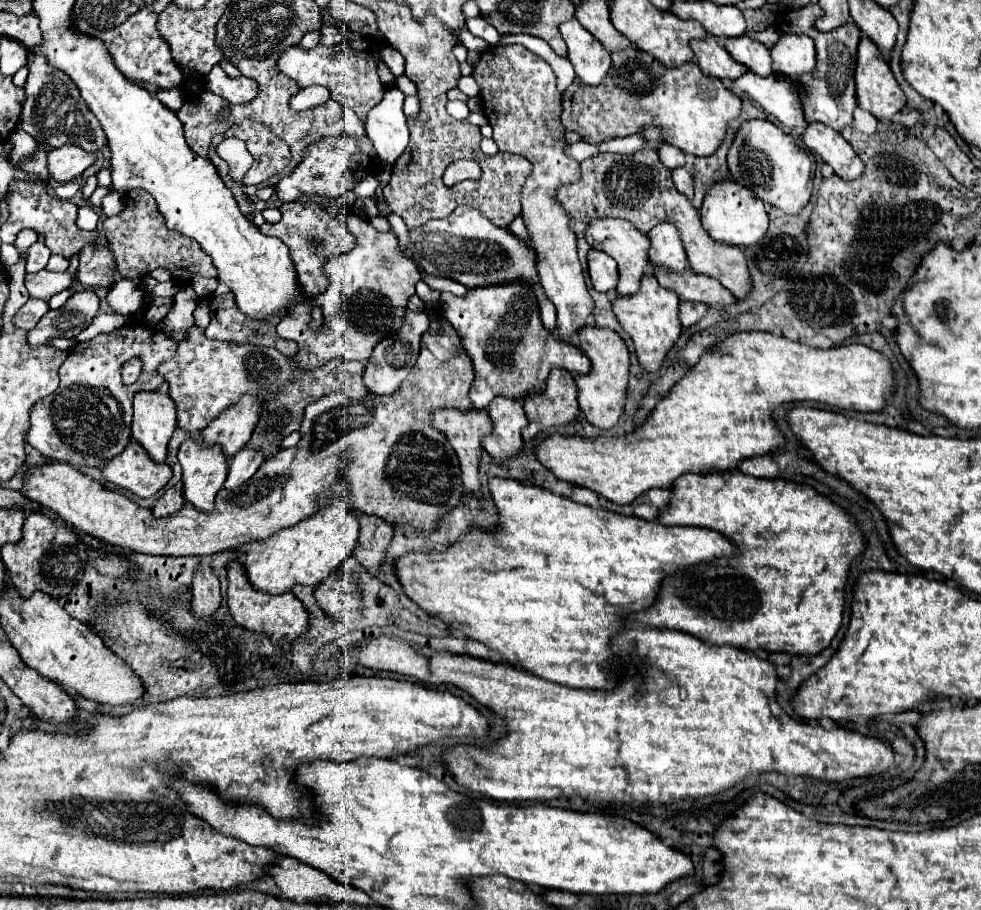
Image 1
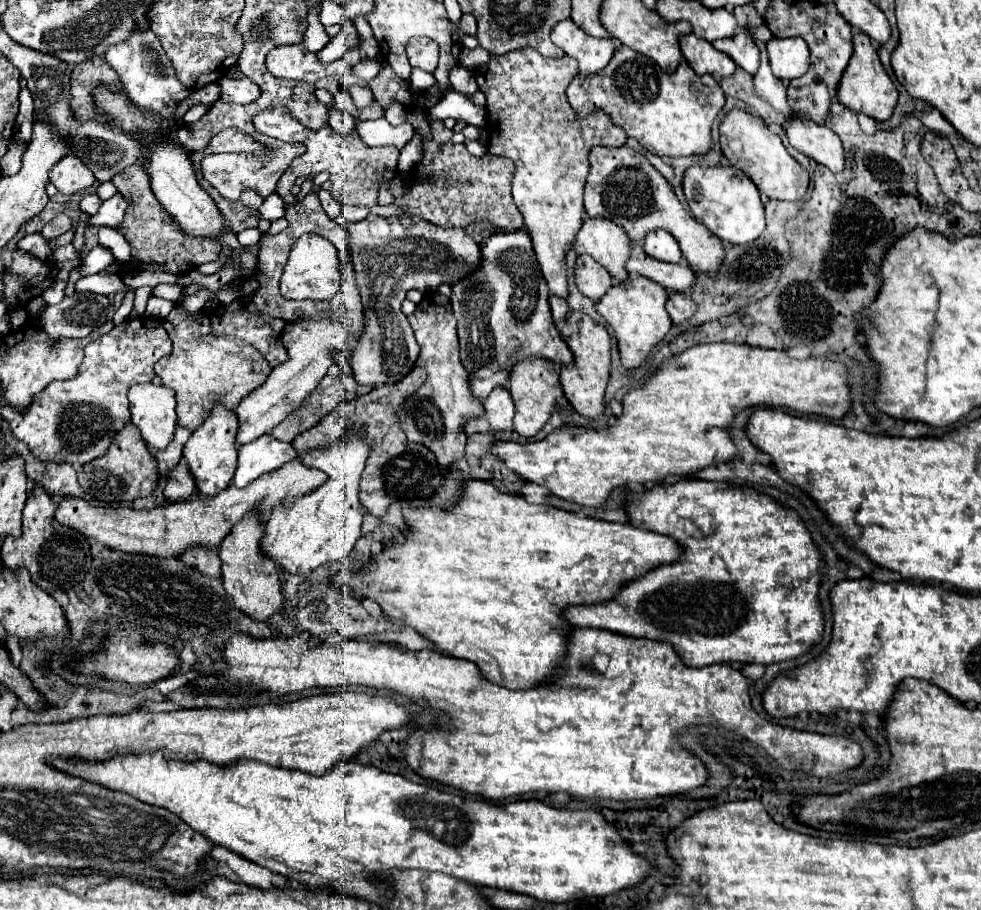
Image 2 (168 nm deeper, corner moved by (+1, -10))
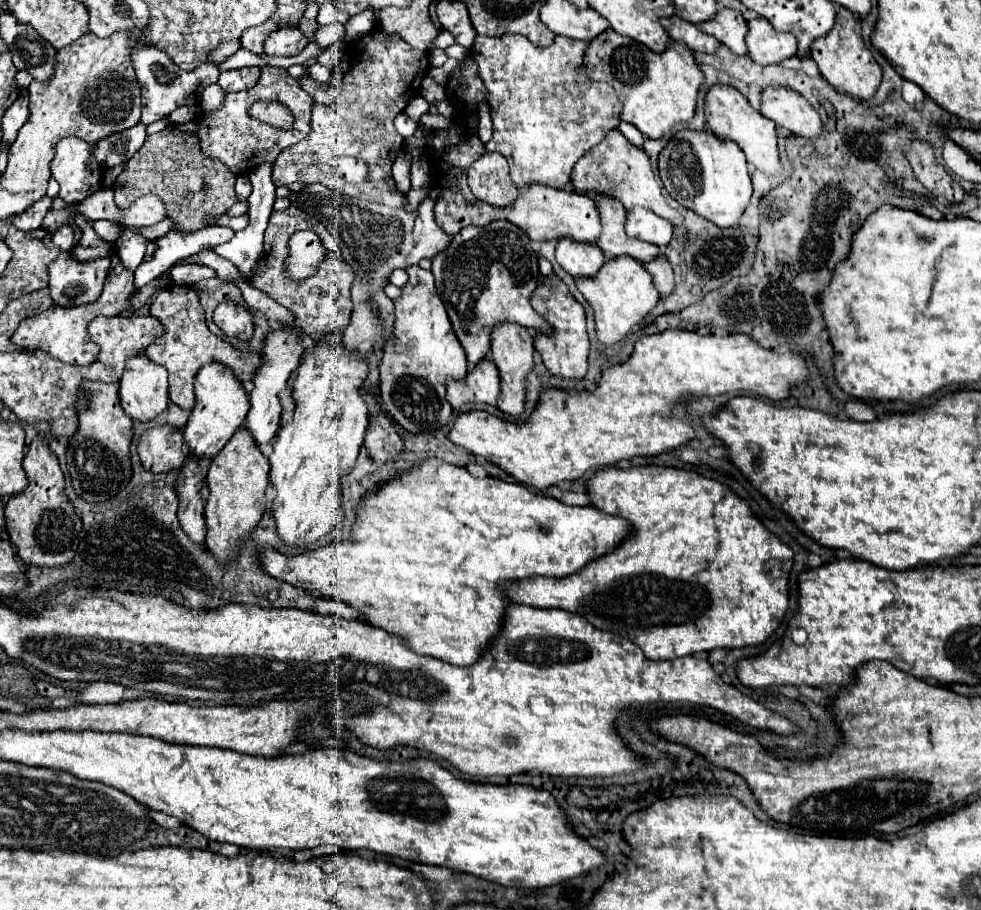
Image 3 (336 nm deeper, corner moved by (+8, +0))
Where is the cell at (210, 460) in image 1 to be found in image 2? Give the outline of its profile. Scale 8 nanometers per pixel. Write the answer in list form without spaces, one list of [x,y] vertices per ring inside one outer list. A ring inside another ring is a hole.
[[[216,406],[212,414],[206,418],[206,422],[188,438],[184,444],[184,460],[190,466],[190,472],[196,482],[198,496],[202,498],[214,498],[220,494],[226,486],[230,486],[234,472],[236,472],[236,458],[238,450],[234,446],[234,436],[236,436],[236,420],[232,410],[226,410],[224,406]]]

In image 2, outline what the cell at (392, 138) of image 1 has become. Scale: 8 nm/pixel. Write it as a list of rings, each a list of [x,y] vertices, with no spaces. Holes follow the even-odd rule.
[[[378,118],[378,120],[358,122],[358,136],[368,146],[378,146],[378,148],[394,146],[402,150],[412,140],[414,130],[408,122],[400,126],[392,126],[386,118]]]

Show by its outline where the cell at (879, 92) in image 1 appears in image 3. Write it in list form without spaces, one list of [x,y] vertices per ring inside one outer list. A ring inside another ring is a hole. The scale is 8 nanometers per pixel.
[[[843,6],[837,8],[835,26],[831,28],[831,32],[825,34],[823,38],[817,38],[811,44],[811,56],[817,62],[821,76],[831,86],[845,88],[847,94],[857,98],[857,100],[869,100],[875,94],[875,90],[879,88],[879,84],[881,84],[881,68],[875,62],[873,54],[863,44],[861,24],[859,24],[857,16],[851,14],[851,10],[847,10]]]

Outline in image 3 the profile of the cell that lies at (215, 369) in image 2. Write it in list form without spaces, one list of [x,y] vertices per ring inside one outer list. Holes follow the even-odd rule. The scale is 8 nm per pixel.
[[[169,286],[169,288],[161,290],[151,304],[151,316],[161,322],[163,334],[145,348],[145,356],[167,368],[171,402],[175,402],[181,408],[191,410],[195,404],[195,396],[193,396],[195,374],[203,364],[217,360],[217,362],[229,366],[235,372],[235,376],[239,376],[241,382],[245,382],[253,379],[259,368],[259,356],[255,352],[241,352],[241,350],[233,348],[229,342],[215,336],[207,328],[205,312],[191,286]],[[187,288],[191,288],[191,290],[187,290]]]

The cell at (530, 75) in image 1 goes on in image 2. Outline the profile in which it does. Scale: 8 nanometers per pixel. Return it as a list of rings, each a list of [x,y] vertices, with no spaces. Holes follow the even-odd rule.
[[[522,48],[522,50],[514,50],[510,54],[502,54],[502,56],[492,56],[488,64],[480,66],[476,72],[476,82],[478,82],[478,88],[484,92],[486,96],[486,132],[488,132],[488,152],[494,154],[494,156],[506,156],[510,160],[514,160],[516,164],[516,174],[514,174],[514,184],[512,184],[512,196],[514,196],[514,202],[518,206],[518,210],[522,212],[524,216],[524,226],[528,228],[528,234],[532,238],[532,248],[536,252],[536,260],[540,264],[540,272],[550,288],[550,294],[552,296],[558,296],[558,298],[564,298],[568,300],[568,274],[566,274],[566,252],[572,248],[574,244],[574,236],[578,234],[580,226],[582,226],[582,214],[584,214],[584,206],[582,206],[582,192],[584,192],[584,186],[586,186],[586,176],[588,176],[588,152],[592,146],[622,146],[626,142],[626,132],[622,132],[622,128],[610,124],[610,118],[604,114],[603,110],[596,110],[594,116],[590,116],[590,122],[588,120],[578,120],[574,116],[574,110],[570,108],[568,100],[566,100],[566,88],[568,84],[572,82],[574,78],[574,60],[570,60],[570,56],[564,56],[560,60],[556,58],[544,58],[542,54],[534,52],[532,48]]]

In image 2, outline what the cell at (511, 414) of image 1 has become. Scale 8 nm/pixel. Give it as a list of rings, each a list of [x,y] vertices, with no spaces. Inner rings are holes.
[[[494,388],[494,392],[484,400],[484,414],[478,420],[470,420],[466,426],[466,436],[478,432],[512,432],[514,430],[514,402],[506,388]]]

